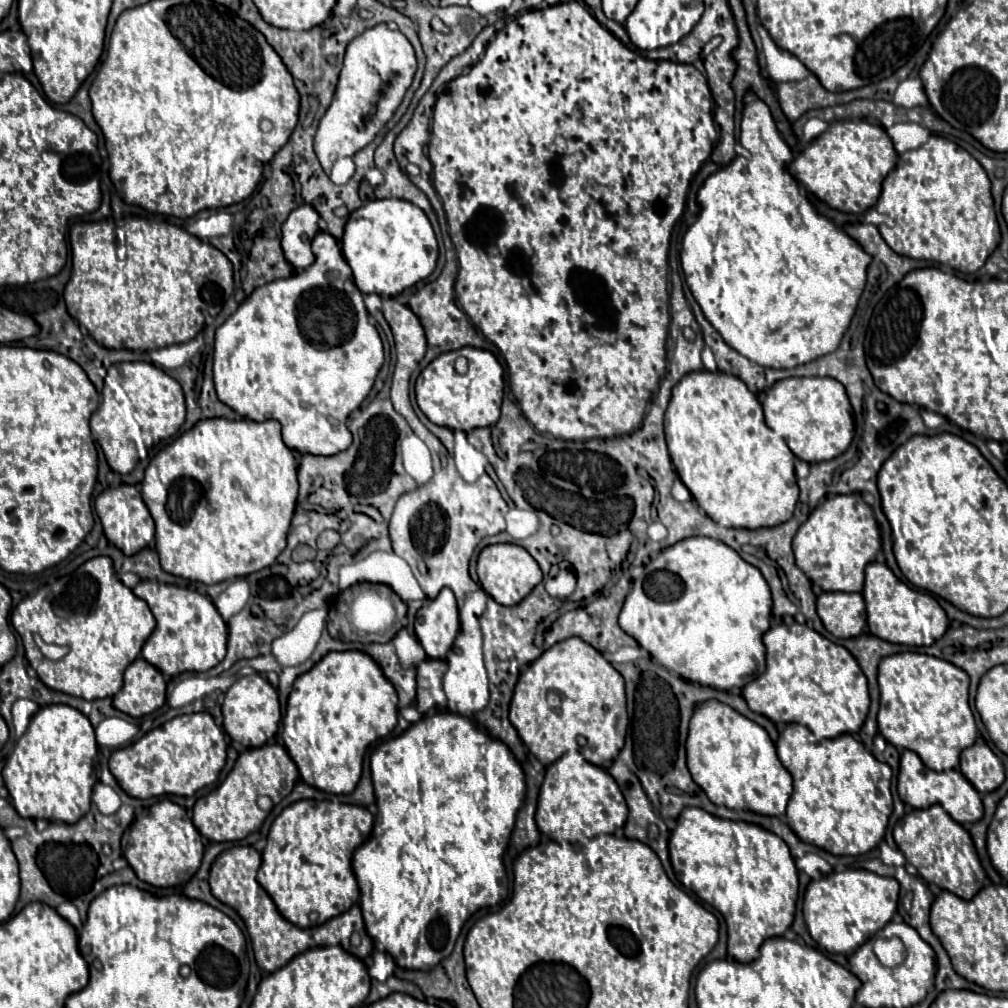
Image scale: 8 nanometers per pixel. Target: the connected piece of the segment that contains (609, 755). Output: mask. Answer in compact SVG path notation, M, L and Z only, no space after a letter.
M564 639L522 671L510 705L510 721L542 765L578 747L586 761L606 769L624 747L628 729L624 677L584 639Z

